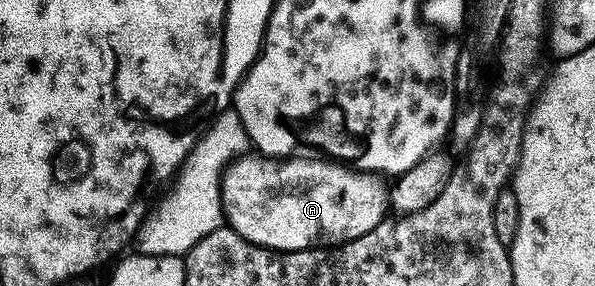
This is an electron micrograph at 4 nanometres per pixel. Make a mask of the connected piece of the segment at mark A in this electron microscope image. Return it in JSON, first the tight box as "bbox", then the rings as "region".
{"bbox":[223,156,388,250],"region":[[[244,156],[241,158],[236,158],[234,162],[231,163],[230,166],[227,167],[226,170],[223,172],[223,212],[225,215],[225,222],[228,227],[232,230],[236,230],[242,238],[245,240],[249,240],[253,244],[257,244],[258,246],[268,246],[270,250],[310,250],[312,248],[330,248],[333,246],[339,245],[340,242],[348,242],[349,240],[357,240],[357,236],[365,236],[365,232],[369,232],[373,228],[377,228],[380,222],[384,221],[385,213],[388,211],[388,204],[387,204],[387,196],[388,191],[385,189],[383,190],[383,186],[376,177],[370,176],[368,173],[360,172],[354,168],[348,168],[346,165],[340,164],[338,161],[335,160],[328,160],[326,157],[323,156],[315,156],[319,158],[299,158],[300,156],[291,156],[288,157],[286,160],[278,160],[276,158],[269,158],[266,156],[254,156],[255,158],[251,158],[252,156]]]}

